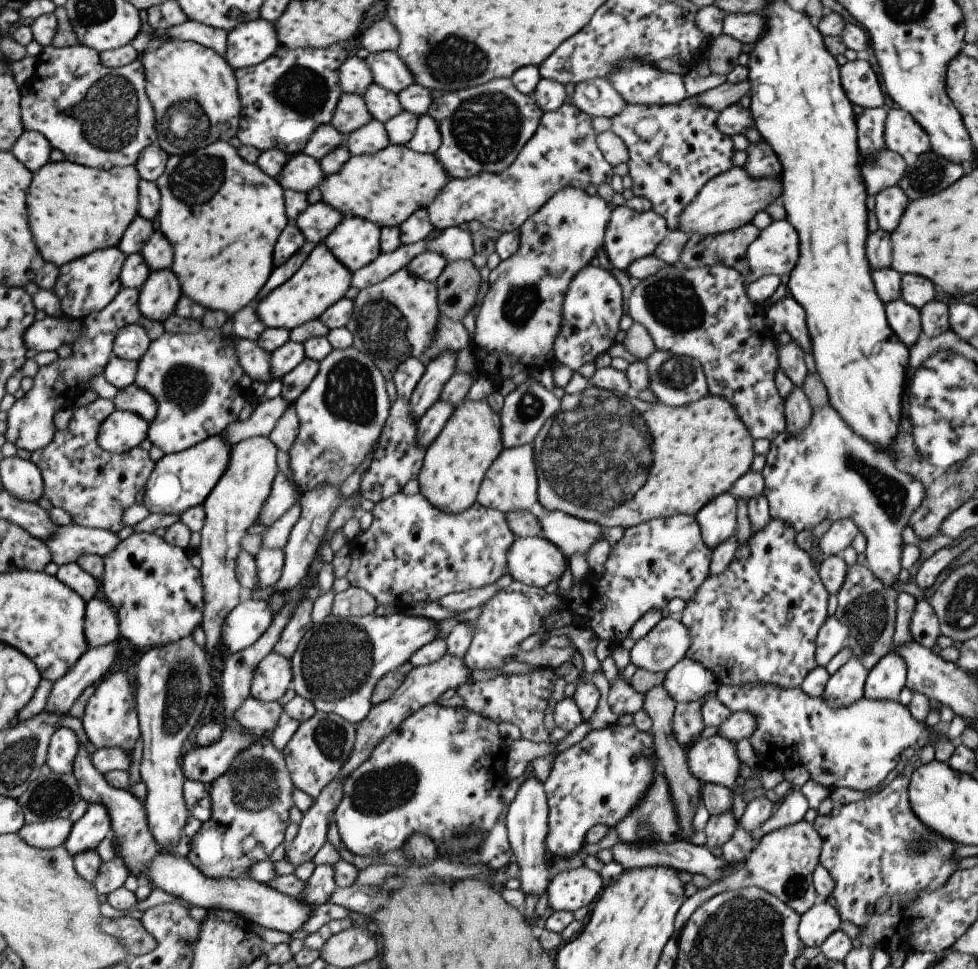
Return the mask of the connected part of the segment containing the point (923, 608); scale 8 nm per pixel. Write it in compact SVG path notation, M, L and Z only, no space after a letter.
M925 598L917 599L911 618L909 618L909 634L914 642L923 648L930 649L936 645L940 636L937 618Z

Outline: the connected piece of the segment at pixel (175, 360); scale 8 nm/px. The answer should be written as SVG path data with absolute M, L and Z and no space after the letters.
M200 329L193 333L163 332L149 342L145 354L137 360L137 370L133 384L155 398L158 409L155 420L148 424L146 439L156 446L163 455L185 450L205 440L221 434L223 428L238 420L243 404L251 398L251 379L243 372L235 356L233 334L223 337L220 330Z

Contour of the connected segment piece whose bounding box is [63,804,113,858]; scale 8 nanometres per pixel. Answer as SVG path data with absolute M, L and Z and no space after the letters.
M88 804L85 814L73 823L63 844L71 858L79 856L85 850L95 850L103 838L110 838L111 832L109 816L103 804Z

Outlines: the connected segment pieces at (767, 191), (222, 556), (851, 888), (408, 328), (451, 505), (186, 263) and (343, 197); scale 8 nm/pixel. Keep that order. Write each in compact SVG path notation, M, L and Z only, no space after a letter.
M737 167L729 168L722 174L707 180L697 196L683 208L683 212L677 218L677 232L683 232L688 237L693 234L699 236L715 235L731 230L736 230L745 224L751 223L751 219L757 212L764 211L767 204L780 198L780 178L749 178L745 170Z
M257 436L241 440L229 450L229 462L225 466L225 472L203 500L201 541L195 554L199 555L201 560L199 574L203 608L200 627L205 634L202 648L208 654L212 654L214 649L216 653L220 652L221 624L225 616L240 604L241 595L244 594L235 576L235 558L239 550L242 550L239 541L246 535L247 528L255 525L259 518L261 505L269 496L272 481L278 473L276 462L279 458L280 453L267 437Z
M905 764L903 770L880 792L872 793L870 797L858 802L847 801L845 804L833 802L833 808L825 816L817 815L812 826L820 839L819 864L827 870L833 880L833 890L824 902L833 906L840 921L851 922L859 930L865 928L865 924L871 920L875 902L881 896L897 898L899 906L905 906L913 902L913 898L921 890L935 890L947 882L949 874L958 870L953 850L956 844L951 840L943 840L933 830L929 832L917 816L911 812L907 798L907 788L910 775L913 773L913 764Z
M407 266L399 268L385 280L360 289L351 302L351 316L345 324L353 336L353 347L372 359L385 381L399 362L407 358L421 359L421 352L433 342L439 312L436 302L436 285L415 278L407 272Z
M485 398L464 400L454 408L439 435L424 450L417 474L418 492L429 506L445 514L459 514L476 502L476 495L491 462L501 452L499 416L489 408Z
M214 141L185 156L170 156L164 168L163 174L154 181L160 196L155 228L171 246L169 269L177 278L181 294L205 310L222 311L226 315L254 304L273 268L273 246L288 223L281 186L261 172L256 164L241 160L227 141Z
M406 111L399 112L387 120L384 123L384 130L390 144L375 154L349 156L345 160L345 164L339 168L339 172L324 175L323 180L317 186L317 190L321 194L321 202L335 208L342 217L358 217L373 222L379 229L397 227L403 220L407 220L415 210L425 209L429 206L429 202L439 194L449 179L434 154L417 154L405 146L409 142L409 138L413 136L417 122L418 118Z

